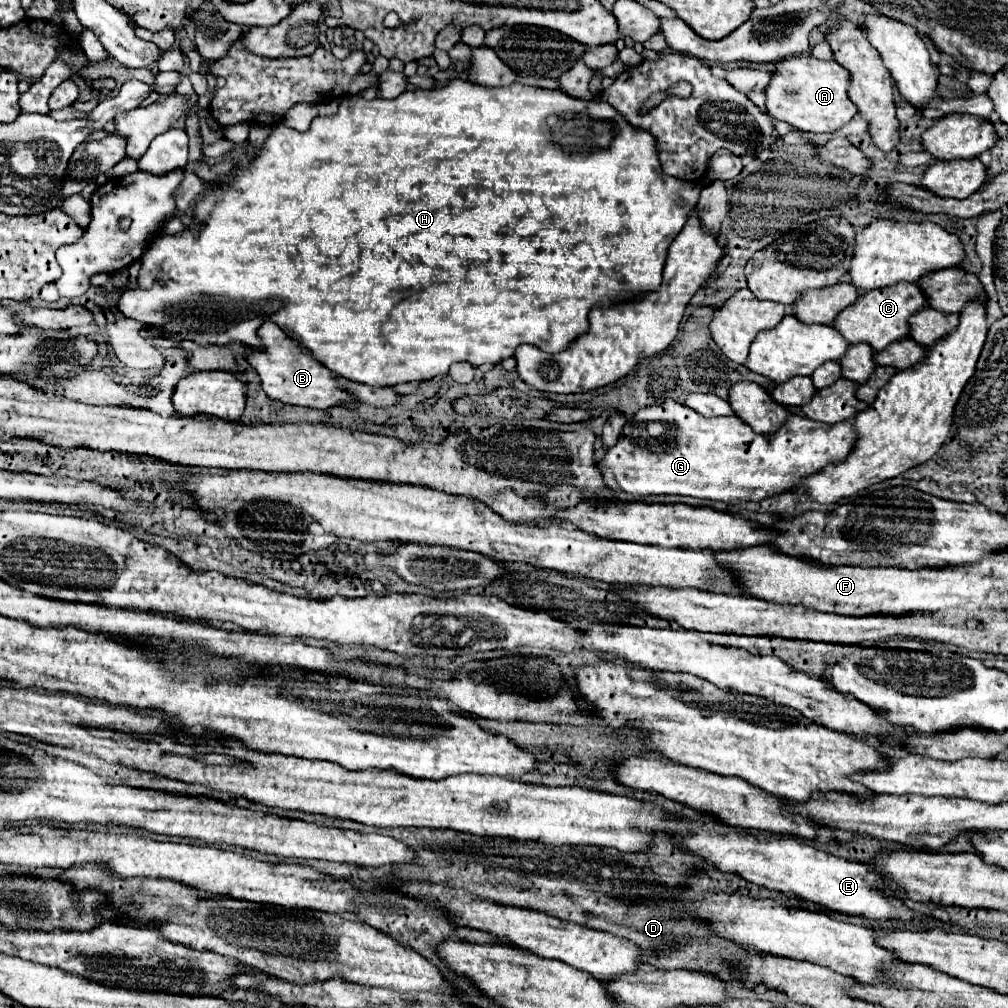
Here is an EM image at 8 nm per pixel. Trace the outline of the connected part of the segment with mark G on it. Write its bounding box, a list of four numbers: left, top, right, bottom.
[597,400,855,504]

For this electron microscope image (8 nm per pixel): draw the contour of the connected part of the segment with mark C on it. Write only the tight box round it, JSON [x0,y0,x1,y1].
[833,282,927,350]

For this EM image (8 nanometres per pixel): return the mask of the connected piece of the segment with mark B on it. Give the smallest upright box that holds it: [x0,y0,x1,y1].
[245,320,349,408]

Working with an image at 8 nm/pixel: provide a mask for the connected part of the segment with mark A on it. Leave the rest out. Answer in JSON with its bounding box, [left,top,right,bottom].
[767,56,857,134]

